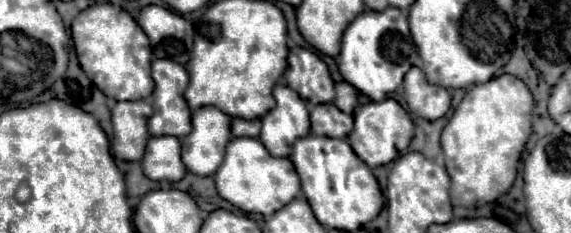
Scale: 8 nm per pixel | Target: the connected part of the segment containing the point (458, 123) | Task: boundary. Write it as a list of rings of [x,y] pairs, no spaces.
[[[513,75],[493,77],[465,93],[441,133],[445,165],[451,177],[451,197],[455,203],[463,207],[481,207],[509,191],[517,175],[517,163],[531,135],[533,109],[535,101],[529,87]]]

